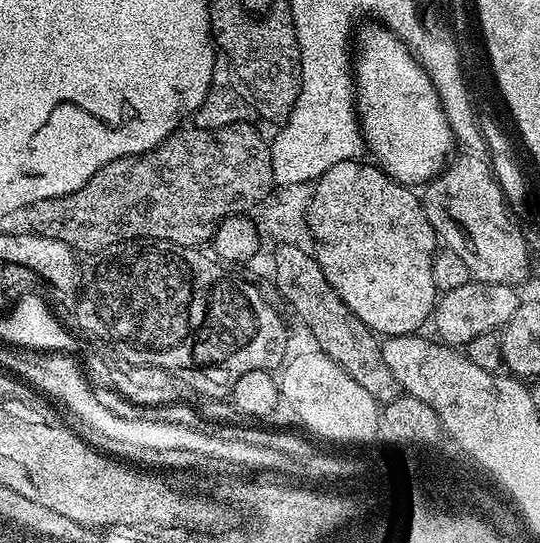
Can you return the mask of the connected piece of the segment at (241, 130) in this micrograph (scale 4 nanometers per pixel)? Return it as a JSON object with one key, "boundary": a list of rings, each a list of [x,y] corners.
{"boundary":[[[248,122],[232,123],[223,129],[178,129],[168,135],[154,151],[119,157],[103,165],[103,169],[99,169],[99,173],[95,173],[95,177],[91,177],[91,181],[87,181],[87,185],[83,185],[83,189],[74,195],[35,201],[27,208],[30,223],[45,232],[45,235],[60,236],[60,240],[77,253],[105,253],[118,245],[147,239],[162,239],[175,245],[200,248],[212,240],[224,219],[252,212],[252,207],[254,210],[264,203],[274,190],[269,152],[271,143],[253,126],[252,122]]]}

